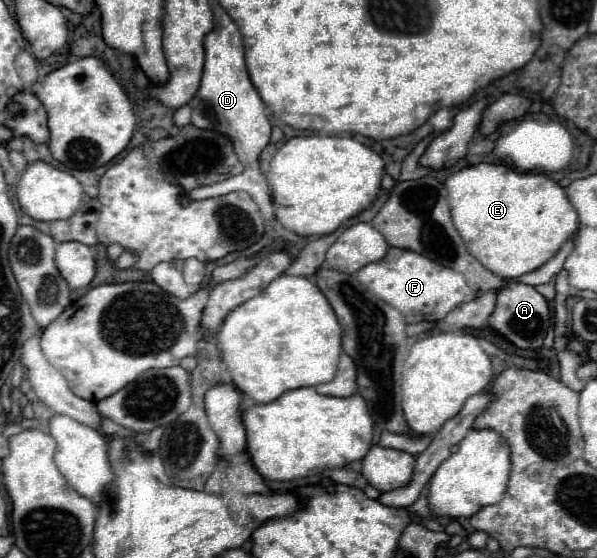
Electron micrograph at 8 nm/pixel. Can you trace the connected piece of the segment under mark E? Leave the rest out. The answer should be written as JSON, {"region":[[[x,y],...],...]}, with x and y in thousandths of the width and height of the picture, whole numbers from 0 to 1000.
{"region":[[[804,290],[804,294],[797,294],[797,297],[781,297],[781,301],[774,301],[774,305],[767,305],[767,308],[754,312],[754,315],[747,319],[737,339],[734,358],[724,376],[722,391],[740,405],[750,423],[754,423],[754,409],[760,409],[760,412],[774,423],[774,430],[777,430],[784,452],[787,452],[804,473],[811,473],[821,487],[827,487],[827,491],[838,495],[838,498],[868,498],[868,495],[874,495],[874,491],[884,491],[884,487],[905,480],[908,473],[915,473],[915,470],[938,448],[938,441],[951,430],[951,423],[968,412],[968,384],[965,384],[961,369],[955,366],[955,358],[951,358],[951,351],[948,351],[948,341],[945,341],[938,330],[931,330],[925,319],[918,319],[918,315],[911,315],[911,312],[874,312],[874,308],[864,308],[861,301],[851,301],[851,297],[841,297],[841,294],[814,294],[814,290]]]}

